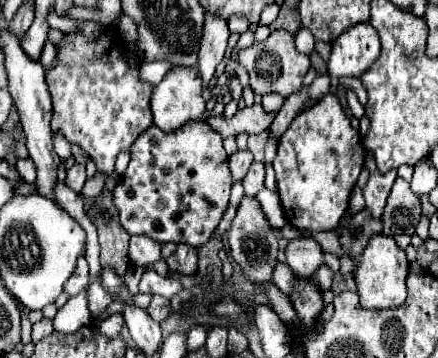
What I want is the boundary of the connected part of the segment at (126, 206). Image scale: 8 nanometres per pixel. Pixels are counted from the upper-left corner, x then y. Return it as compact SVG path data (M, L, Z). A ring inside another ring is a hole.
M193 121L193 125L183 125L173 133L165 133L151 125L131 147L131 163L127 171L119 177L113 189L113 203L119 209L119 223L129 235L147 235L157 243L187 243L201 247L211 239L211 233L219 225L225 209L229 207L231 173L229 157L223 149L223 139L219 133L209 129L207 121Z

